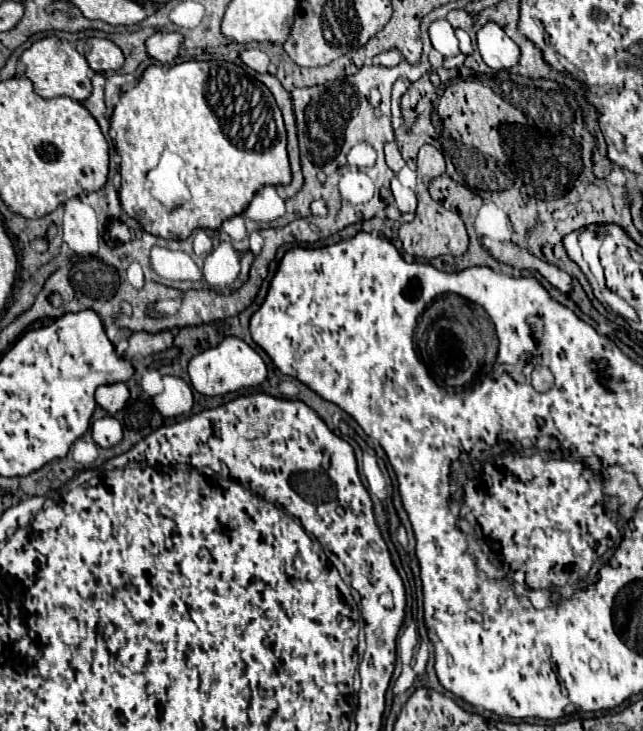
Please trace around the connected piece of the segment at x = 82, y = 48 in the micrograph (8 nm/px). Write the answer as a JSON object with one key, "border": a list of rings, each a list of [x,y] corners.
{"border":[[[85,38],[77,42],[77,52],[85,56],[95,72],[119,72],[125,64],[121,48],[107,38]]]}

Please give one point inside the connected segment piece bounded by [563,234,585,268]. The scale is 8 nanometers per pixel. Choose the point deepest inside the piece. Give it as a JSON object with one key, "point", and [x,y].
{"point":[571,246]}

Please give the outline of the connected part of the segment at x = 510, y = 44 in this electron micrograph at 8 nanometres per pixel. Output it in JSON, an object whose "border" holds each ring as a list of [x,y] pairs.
{"border":[[[487,22],[481,30],[477,30],[476,44],[483,62],[493,70],[513,68],[519,64],[519,46],[497,22]]]}

